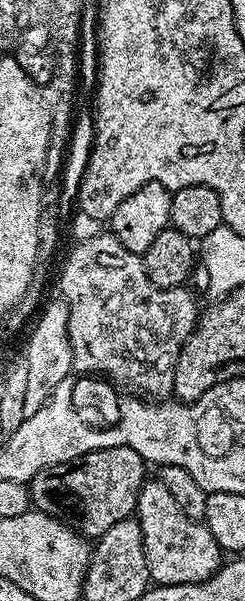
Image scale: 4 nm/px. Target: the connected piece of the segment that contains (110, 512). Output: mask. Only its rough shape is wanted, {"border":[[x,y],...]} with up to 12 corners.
{"border":[[133,448],[45,468],[31,504],[88,540],[132,517],[148,477]]}

